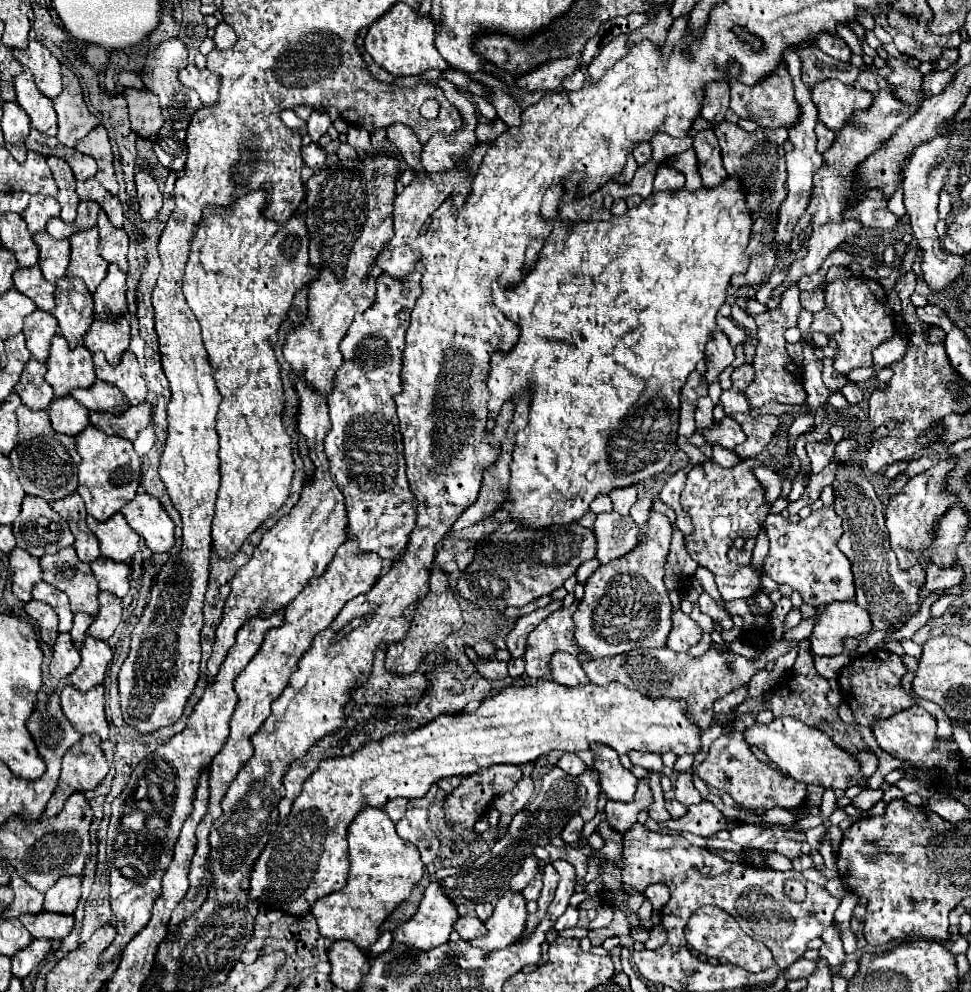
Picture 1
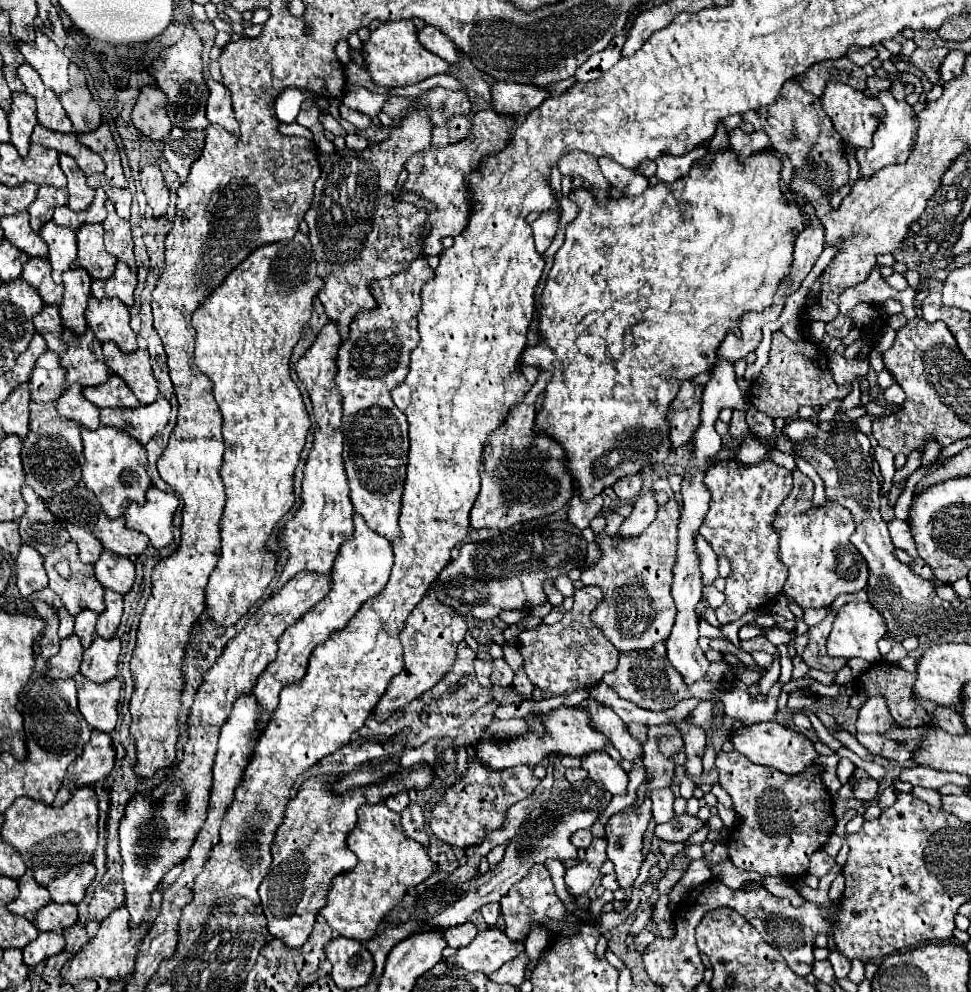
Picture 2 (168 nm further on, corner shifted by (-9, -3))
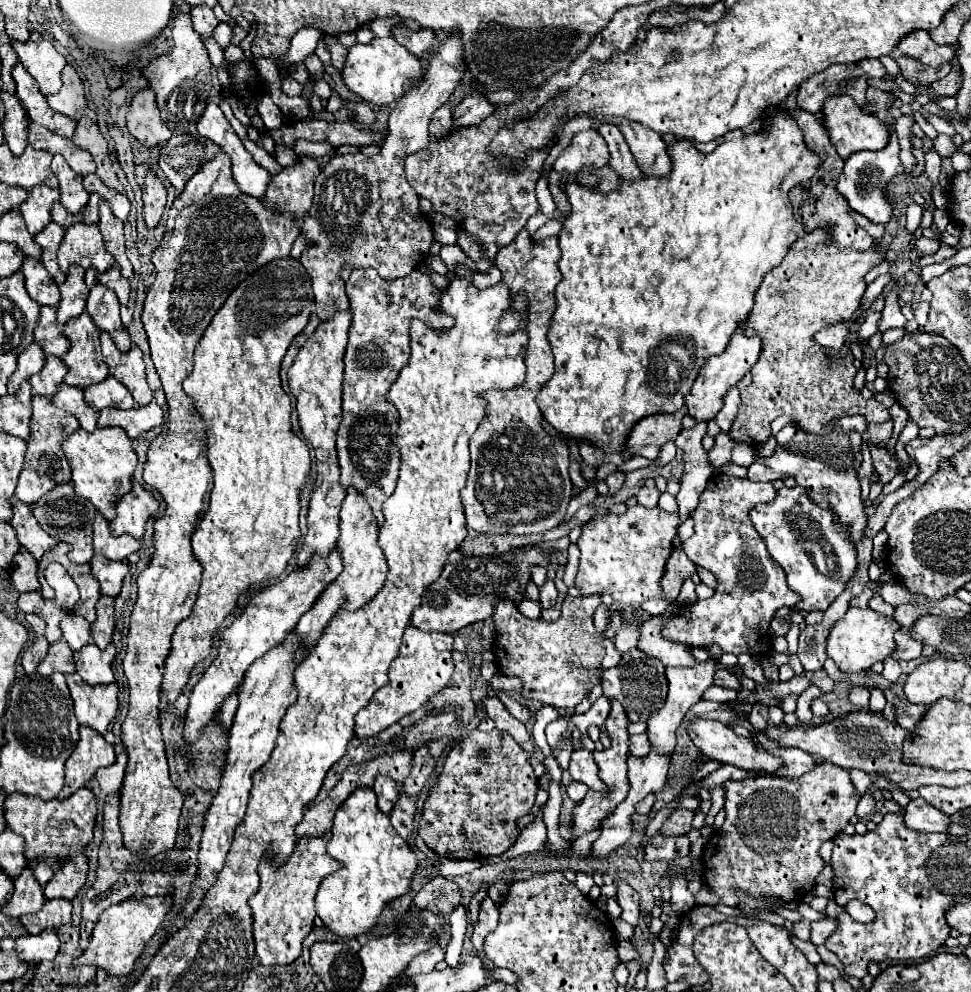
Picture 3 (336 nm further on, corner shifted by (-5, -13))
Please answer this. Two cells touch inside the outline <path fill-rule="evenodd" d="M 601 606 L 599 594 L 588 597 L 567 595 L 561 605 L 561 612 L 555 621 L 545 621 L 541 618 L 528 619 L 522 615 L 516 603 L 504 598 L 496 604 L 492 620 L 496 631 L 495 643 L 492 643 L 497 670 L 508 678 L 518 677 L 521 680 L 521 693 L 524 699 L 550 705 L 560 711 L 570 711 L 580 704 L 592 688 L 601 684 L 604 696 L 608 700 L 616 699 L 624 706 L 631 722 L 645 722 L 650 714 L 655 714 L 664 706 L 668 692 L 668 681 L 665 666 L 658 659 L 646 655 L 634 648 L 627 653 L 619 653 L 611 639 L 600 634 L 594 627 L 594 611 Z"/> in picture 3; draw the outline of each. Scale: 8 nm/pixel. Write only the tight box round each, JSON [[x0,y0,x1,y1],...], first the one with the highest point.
[[492,594,621,711],[601,648,668,722]]

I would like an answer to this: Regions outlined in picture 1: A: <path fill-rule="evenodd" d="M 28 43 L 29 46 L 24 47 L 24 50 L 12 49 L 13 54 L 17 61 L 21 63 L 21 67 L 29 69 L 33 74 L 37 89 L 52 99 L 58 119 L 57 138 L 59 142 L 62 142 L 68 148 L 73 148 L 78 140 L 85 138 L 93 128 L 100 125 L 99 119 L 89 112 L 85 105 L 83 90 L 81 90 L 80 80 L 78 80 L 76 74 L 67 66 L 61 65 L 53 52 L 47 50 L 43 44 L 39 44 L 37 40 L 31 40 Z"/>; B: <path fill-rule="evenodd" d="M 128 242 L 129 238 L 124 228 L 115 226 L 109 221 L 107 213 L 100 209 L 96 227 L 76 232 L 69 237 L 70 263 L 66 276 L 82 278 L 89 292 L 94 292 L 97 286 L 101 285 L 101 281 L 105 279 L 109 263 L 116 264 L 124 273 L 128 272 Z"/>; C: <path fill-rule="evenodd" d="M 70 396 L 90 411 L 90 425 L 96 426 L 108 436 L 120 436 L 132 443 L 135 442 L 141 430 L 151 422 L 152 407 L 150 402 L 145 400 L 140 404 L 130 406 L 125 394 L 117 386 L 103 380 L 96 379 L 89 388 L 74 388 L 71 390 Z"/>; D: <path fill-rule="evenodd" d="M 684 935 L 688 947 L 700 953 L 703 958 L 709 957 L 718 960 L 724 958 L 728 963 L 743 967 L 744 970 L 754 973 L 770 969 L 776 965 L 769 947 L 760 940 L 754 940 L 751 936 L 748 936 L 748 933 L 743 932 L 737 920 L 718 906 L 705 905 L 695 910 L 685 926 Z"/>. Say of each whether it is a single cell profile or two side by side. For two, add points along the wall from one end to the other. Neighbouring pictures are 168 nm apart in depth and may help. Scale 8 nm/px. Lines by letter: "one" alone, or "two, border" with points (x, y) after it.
A: two, border (62, 65), (60, 67), (61, 91), (52, 99)
B: two, border (96, 227), (98, 231), (98, 253), (108, 263)
C: two, border (129, 405), (122, 413), (118, 414), (109, 411), (90, 412)
D: one

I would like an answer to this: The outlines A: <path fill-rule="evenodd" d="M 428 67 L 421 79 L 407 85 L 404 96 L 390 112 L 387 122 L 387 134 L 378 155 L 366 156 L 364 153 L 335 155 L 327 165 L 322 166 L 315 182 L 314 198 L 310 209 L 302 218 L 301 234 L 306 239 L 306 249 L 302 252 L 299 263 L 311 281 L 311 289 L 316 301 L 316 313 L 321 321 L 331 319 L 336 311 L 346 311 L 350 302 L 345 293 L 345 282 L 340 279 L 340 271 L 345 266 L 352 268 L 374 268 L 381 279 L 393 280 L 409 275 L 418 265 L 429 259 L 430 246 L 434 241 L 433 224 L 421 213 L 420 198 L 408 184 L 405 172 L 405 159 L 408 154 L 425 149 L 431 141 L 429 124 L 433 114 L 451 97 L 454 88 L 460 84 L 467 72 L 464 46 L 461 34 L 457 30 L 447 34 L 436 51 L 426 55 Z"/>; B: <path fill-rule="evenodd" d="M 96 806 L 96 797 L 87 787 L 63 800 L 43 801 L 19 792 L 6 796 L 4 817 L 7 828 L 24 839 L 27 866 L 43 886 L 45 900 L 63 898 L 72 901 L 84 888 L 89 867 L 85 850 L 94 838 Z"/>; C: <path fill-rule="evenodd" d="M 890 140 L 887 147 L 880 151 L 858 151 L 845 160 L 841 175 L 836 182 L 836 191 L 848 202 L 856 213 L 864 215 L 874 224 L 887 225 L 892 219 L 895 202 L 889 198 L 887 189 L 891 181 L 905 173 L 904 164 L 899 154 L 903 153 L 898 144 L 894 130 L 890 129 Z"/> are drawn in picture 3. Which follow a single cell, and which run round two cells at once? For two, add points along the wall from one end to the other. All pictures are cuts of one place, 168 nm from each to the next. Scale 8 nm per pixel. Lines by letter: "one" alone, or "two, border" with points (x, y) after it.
A: one
B: two, border (84, 850), (74, 852), (43, 886)
C: one

